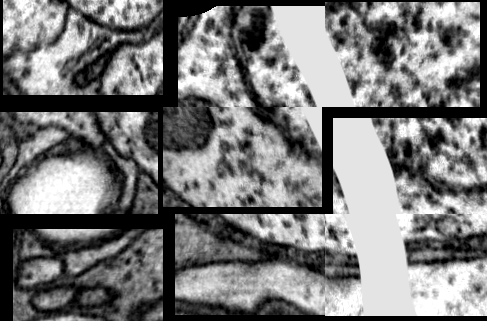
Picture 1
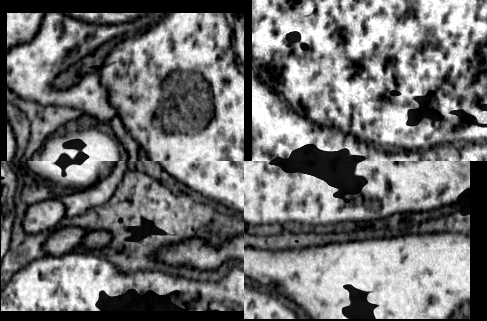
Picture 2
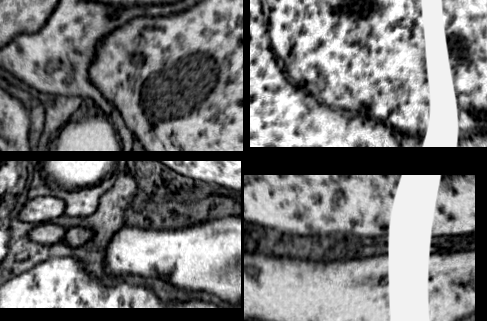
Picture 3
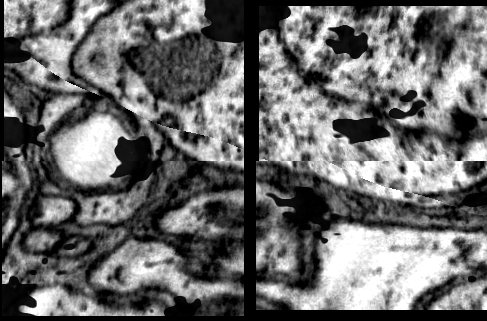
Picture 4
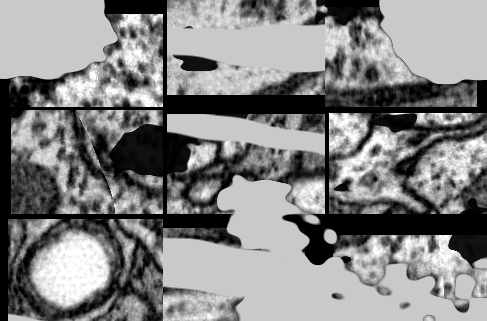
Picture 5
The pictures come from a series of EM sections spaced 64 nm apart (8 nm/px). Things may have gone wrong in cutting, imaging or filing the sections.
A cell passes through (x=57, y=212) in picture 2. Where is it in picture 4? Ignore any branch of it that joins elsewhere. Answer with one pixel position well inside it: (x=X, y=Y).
(x=46, y=211)

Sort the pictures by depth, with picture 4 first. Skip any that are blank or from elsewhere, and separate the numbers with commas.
4, 3, 5, 1, 2

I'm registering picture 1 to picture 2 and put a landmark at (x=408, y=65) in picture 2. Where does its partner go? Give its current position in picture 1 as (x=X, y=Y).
(x=450, y=96)

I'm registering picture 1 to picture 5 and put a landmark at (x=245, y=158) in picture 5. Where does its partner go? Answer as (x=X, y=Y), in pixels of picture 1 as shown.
(x=85, y=276)

